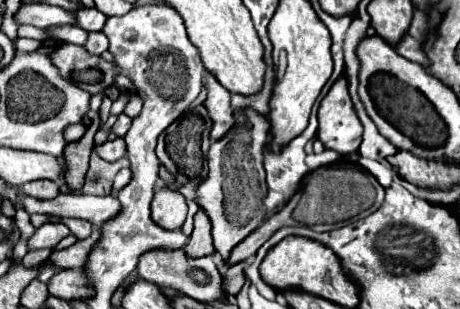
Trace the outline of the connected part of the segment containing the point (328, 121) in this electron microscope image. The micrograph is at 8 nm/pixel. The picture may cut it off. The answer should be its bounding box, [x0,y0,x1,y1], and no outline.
[319,77,363,155]

